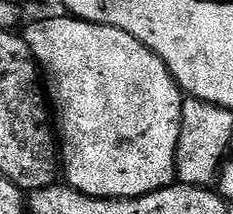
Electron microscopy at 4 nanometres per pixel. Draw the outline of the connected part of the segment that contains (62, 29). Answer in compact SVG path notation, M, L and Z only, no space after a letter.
M62 16L63 18L43 18L35 22L27 31L22 31L21 37L33 52L38 62L46 89L49 91L49 102L53 107L53 121L57 127L57 137L61 147L61 174L66 185L77 192L85 192L85 196L94 198L140 198L172 185L176 181L175 157L181 136L183 123L183 99L185 97L174 76L167 71L167 66L145 44L141 44L129 32L121 32L112 26L102 26L99 22L83 22L79 18Z

